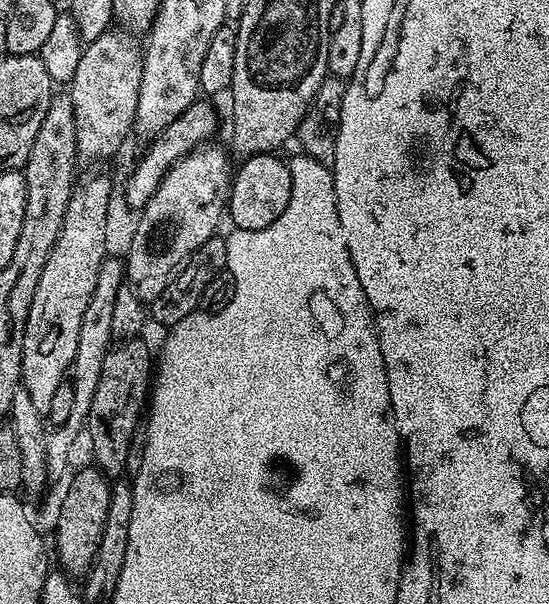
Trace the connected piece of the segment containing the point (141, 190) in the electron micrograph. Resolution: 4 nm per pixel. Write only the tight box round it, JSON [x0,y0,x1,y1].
[124,98,216,210]

